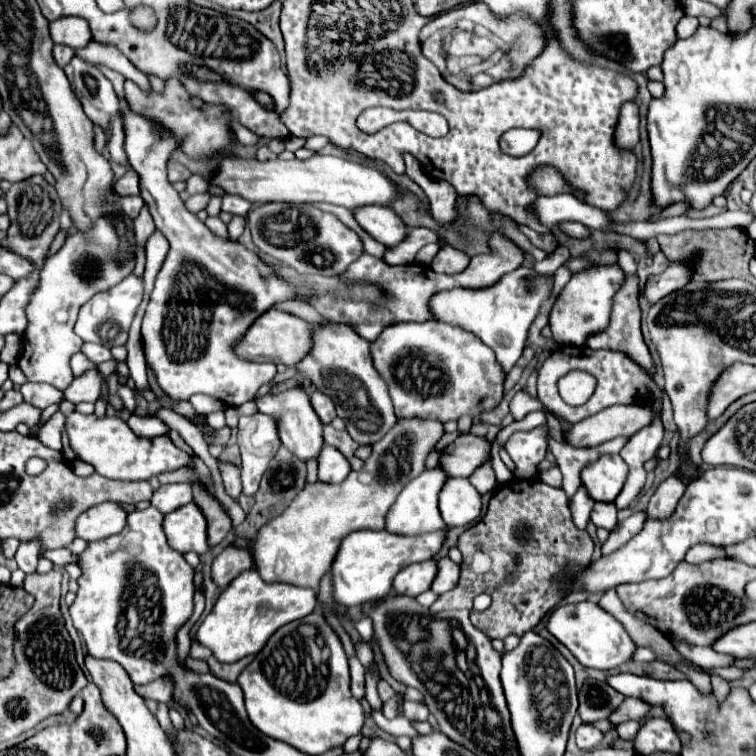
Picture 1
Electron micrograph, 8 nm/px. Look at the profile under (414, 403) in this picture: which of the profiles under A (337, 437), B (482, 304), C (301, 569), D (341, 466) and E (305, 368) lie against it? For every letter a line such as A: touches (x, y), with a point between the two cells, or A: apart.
A: apart
B: touches (477, 337)
C: touches (422, 419)
D: apart
E: touches (384, 380)

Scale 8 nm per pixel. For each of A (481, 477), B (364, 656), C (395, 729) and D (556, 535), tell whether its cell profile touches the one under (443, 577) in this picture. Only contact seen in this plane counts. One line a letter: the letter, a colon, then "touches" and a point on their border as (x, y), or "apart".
A: apart
B: apart
C: apart
D: touches (455, 584)

